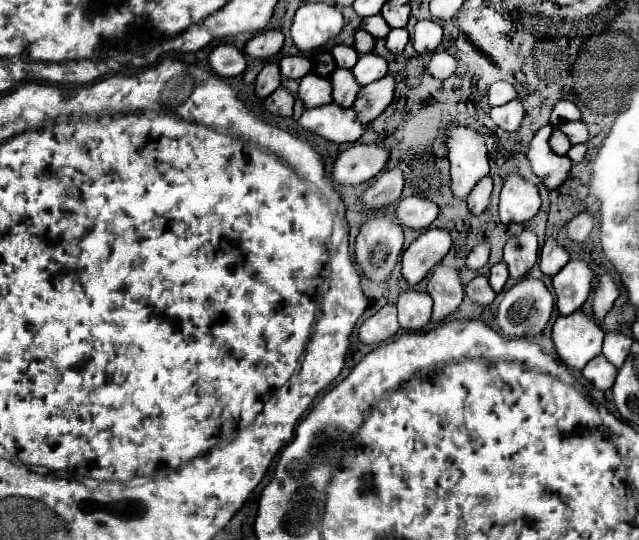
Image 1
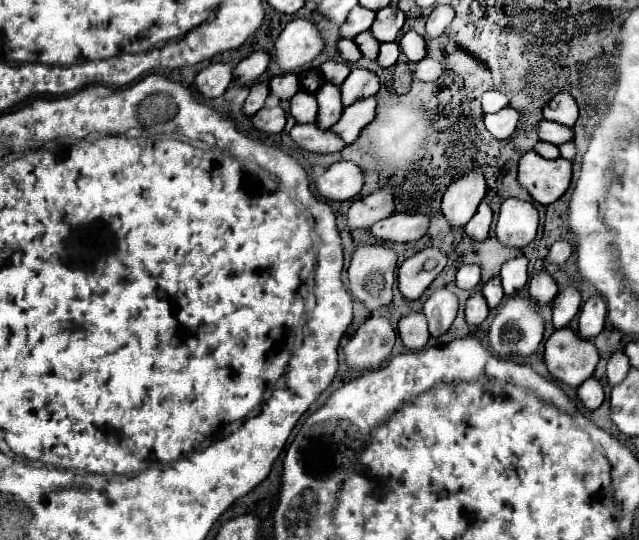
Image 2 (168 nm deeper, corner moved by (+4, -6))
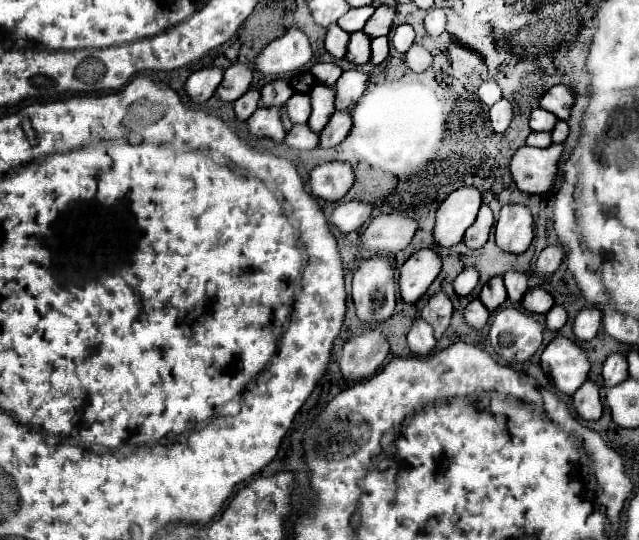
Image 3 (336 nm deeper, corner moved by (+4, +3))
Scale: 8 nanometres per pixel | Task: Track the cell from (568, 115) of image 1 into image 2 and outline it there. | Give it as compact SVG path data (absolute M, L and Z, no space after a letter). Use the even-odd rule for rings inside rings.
M564 91L564 93L558 93L556 97L550 99L550 103L542 109L542 115L548 121L572 127L578 119L578 105L576 105L574 97Z

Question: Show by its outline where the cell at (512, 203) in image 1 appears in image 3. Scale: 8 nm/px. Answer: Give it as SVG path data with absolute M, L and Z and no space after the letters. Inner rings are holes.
M506 204L496 222L496 242L506 252L520 254L528 250L534 238L532 212L522 204Z

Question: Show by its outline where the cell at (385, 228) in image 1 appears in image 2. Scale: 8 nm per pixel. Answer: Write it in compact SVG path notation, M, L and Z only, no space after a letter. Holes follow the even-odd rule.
M386 243L358 247L348 267L348 289L368 311L392 301L396 253Z

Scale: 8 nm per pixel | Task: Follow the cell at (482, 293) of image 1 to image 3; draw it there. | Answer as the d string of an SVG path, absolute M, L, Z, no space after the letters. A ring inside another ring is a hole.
M474 298L474 300L466 306L466 310L464 310L466 322L468 322L472 328L478 328L478 330L488 322L488 316L490 316L490 312L484 308L484 304L482 304L478 298Z

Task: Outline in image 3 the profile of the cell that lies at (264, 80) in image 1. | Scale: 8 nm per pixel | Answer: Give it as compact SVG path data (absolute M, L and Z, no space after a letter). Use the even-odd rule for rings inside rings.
M248 90L244 96L240 96L240 98L234 102L236 116L238 116L240 120L248 120L250 114L258 108L258 102L260 102L260 92L258 92L258 90Z

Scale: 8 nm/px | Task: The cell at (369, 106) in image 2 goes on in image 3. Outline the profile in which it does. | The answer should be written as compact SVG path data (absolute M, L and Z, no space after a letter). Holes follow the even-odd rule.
M334 112L326 128L320 132L320 148L332 148L340 144L352 128L350 112Z

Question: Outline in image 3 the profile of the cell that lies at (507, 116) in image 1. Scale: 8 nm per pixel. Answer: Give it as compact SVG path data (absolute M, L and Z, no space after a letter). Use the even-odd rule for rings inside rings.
M506 98L490 106L490 122L496 132L506 132L506 128L512 122L512 104Z

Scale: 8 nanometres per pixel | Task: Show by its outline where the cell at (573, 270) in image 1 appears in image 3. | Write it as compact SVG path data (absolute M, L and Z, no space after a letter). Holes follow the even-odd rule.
M552 306L550 310L548 310L548 316L546 316L546 324L548 324L548 328L552 330L552 332L558 332L564 324L566 324L566 318L568 318L568 312L566 312L566 308L564 306Z

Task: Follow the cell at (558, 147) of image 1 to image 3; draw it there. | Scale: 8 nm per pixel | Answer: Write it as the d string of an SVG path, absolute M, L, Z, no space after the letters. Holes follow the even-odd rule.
M532 132L526 140L528 146L536 146L536 148L548 148L552 144L552 134L550 132Z

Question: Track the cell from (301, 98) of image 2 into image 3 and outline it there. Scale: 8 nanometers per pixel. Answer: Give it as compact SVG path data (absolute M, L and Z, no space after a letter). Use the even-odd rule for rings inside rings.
M294 92L292 98L286 102L286 110L288 116L294 124L304 124L308 122L310 116L310 96L302 94L302 92Z

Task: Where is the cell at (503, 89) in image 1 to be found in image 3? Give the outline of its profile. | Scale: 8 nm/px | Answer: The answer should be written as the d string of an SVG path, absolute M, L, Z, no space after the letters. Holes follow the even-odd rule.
M482 82L480 90L478 90L478 96L480 96L480 100L484 104L492 106L494 102L498 102L502 98L502 90L500 90L500 86L496 82Z

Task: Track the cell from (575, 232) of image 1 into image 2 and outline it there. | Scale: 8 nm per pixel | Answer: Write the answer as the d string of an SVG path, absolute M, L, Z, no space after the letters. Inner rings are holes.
M556 241L550 247L548 255L546 255L546 263L550 263L550 265L564 265L570 255L572 255L572 245L568 241Z

